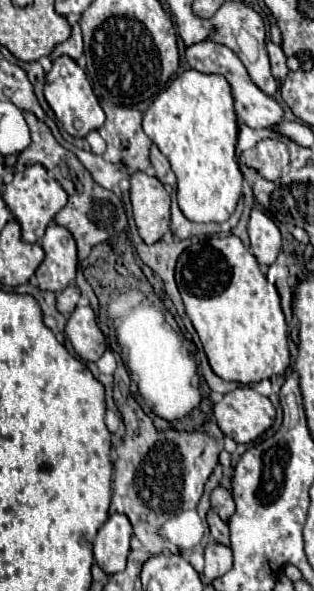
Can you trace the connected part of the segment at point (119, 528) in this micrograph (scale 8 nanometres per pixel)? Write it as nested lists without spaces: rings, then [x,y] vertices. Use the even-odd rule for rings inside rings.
[[[114,513],[106,519],[106,523],[98,529],[94,539],[93,556],[104,573],[112,575],[126,569],[128,553],[130,553],[132,525],[130,519],[122,513]]]

